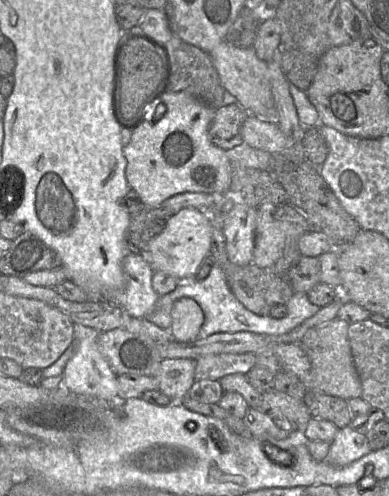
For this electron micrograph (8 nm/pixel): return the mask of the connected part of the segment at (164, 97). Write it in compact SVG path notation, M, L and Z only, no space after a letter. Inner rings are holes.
M166 91L152 102L146 115L146 121L143 122L135 131L132 132L130 142L128 143L128 145L123 147L123 155L127 160L127 166L125 170L127 183L130 189L132 189L139 196L140 200L144 204L152 207L160 207L161 203L164 200L174 195L185 192L225 195L226 192L230 191L232 180L232 166L226 153L227 150L223 150L214 145L209 137L209 127L214 119L215 110L216 109L209 107L208 105L187 92Z

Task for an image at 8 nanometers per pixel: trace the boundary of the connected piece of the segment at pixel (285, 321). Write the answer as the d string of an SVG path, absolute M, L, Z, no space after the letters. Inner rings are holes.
M215 263L204 280L195 277L180 279L178 286L171 292L172 308L180 298L190 298L198 303L204 313L204 323L199 331L197 339L204 339L217 333L251 332L256 334L282 335L290 332L308 318L314 316L319 307L312 304L306 293L294 292L288 301L288 313L281 319L270 316L258 316L246 309L230 290L222 268Z

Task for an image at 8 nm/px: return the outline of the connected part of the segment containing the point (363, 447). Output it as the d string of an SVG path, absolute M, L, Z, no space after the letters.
M351 426L338 430L331 443L327 461L338 467L343 467L360 459L370 452L367 437Z

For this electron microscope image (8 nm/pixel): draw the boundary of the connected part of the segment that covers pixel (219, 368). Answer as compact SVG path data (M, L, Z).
M255 353L209 354L196 359L196 380L217 380L230 374L246 375L256 365Z

